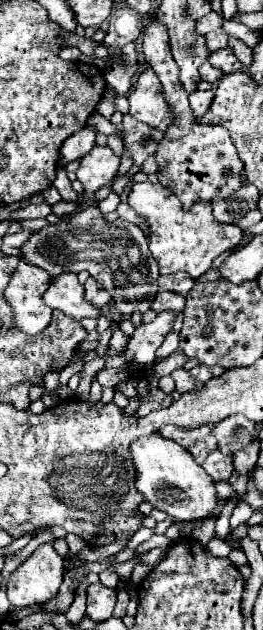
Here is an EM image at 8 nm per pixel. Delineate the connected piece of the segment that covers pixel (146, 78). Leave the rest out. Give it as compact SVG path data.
M153 69L141 73L135 87L131 89L129 113L137 121L151 125L159 131L165 131L167 125L171 125L171 113L163 97L163 85Z

